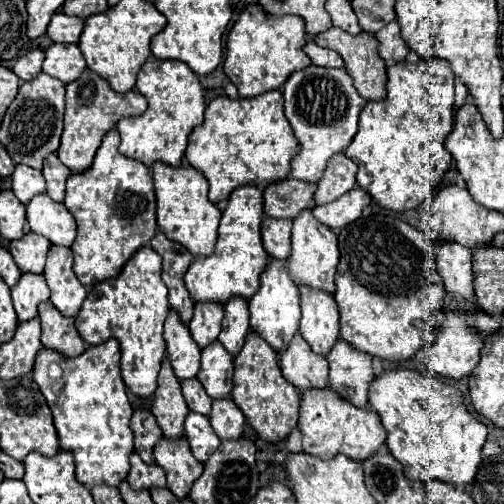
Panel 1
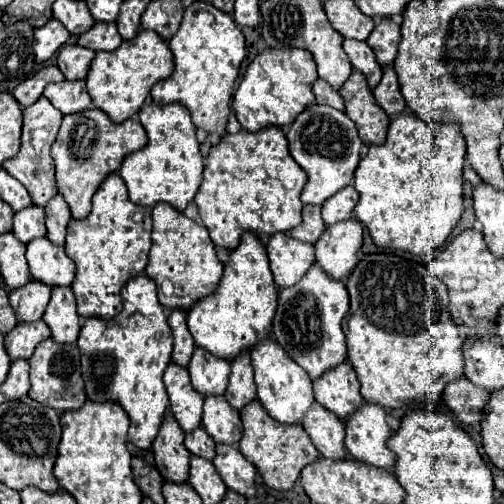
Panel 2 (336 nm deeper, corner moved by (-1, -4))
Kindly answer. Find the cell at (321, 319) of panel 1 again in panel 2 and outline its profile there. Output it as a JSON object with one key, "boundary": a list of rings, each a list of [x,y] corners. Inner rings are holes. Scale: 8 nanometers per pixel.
{"boundary":[[[342,362],[314,380],[314,398],[340,418],[348,418],[360,404],[360,384],[350,362]]]}

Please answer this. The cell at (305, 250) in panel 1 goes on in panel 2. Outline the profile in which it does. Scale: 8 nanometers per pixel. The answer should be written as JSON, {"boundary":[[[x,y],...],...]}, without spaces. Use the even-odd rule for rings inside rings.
{"boundary":[[[312,264],[312,268],[300,278],[300,282],[280,290],[272,334],[314,380],[328,368],[346,360],[346,338],[340,326],[346,312],[348,292],[344,282],[332,280],[332,276],[328,276],[328,272],[320,268],[320,264]]]}

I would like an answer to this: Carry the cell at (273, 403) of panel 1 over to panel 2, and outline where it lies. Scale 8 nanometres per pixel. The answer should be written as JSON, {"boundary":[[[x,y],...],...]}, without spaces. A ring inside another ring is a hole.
{"boundary":[[[252,400],[250,404],[246,404],[240,410],[240,416],[244,424],[244,432],[238,444],[240,452],[246,456],[246,460],[250,460],[258,468],[266,486],[274,490],[290,490],[298,480],[300,470],[318,458],[318,450],[314,448],[302,424],[296,424],[296,426],[276,424],[276,420],[272,420],[272,416],[264,412],[264,406],[260,404],[260,400]]]}

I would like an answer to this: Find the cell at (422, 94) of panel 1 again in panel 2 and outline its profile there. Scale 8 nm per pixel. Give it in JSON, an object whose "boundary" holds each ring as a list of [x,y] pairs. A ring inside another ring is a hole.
{"boundary":[[[414,112],[394,116],[386,142],[368,148],[354,176],[354,188],[360,192],[354,212],[368,226],[372,240],[378,246],[408,250],[412,254],[428,254],[440,248],[464,210],[464,156],[466,144],[460,124],[432,126]]]}

